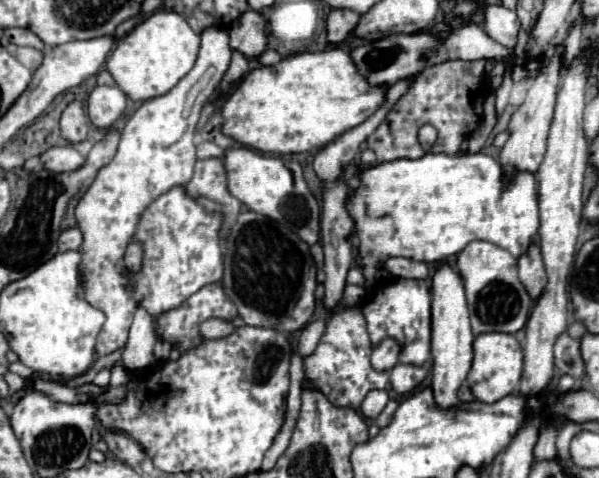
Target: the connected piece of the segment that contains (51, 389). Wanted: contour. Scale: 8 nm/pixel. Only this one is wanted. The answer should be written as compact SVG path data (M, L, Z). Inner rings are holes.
M33 380L33 388L49 394L55 402L67 402L67 404L85 402L91 396L99 396L101 392L107 390L107 388L97 388L93 384L85 384L83 388L73 390L73 388L67 388L67 386L59 384L59 382L45 382L45 380Z

